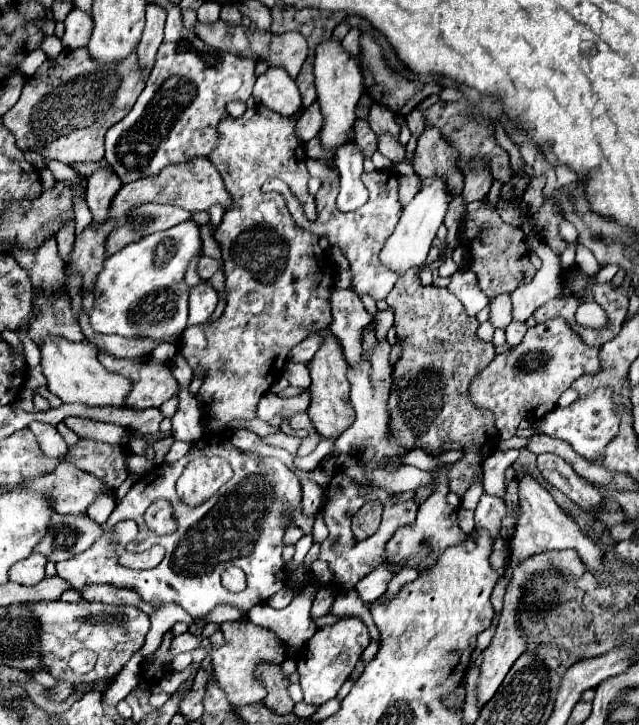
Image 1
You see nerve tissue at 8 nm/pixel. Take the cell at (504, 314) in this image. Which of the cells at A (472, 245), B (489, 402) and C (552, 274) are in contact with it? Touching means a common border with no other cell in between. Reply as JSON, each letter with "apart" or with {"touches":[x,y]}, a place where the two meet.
{"A":{"touches":[499,295]},"B":"apart","C":{"touches":[512,306]}}

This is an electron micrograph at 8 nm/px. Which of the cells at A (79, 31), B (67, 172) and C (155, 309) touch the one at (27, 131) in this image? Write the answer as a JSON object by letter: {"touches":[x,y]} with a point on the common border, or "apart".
{"A":{"touches":[75,48]},"B":{"touches":[59,161]},"C":"apart"}

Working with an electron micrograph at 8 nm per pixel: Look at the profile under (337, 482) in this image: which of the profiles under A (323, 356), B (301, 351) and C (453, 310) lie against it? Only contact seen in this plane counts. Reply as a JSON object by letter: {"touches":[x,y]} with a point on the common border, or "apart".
{"A":{"touches":[350,403]},"B":"apart","C":{"touches":[390,414]}}

